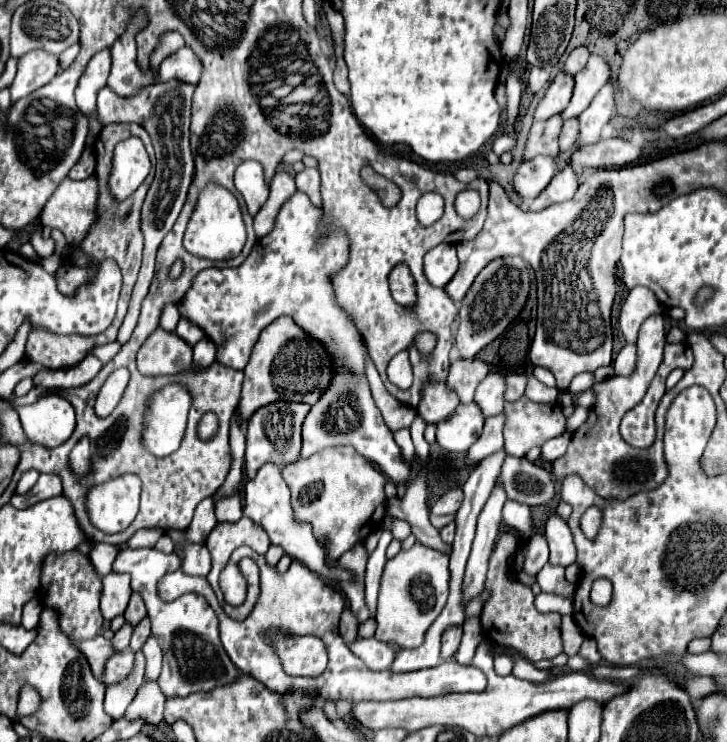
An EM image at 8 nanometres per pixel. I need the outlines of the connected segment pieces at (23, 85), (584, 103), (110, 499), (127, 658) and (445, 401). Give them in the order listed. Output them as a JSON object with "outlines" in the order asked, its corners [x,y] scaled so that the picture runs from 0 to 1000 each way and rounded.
{"outlines":[[[[59,67],[37,70],[23,84],[23,102],[12,119],[15,135],[23,137],[48,124],[51,119],[62,116],[78,100],[78,94],[81,94],[78,75]]],[[[813,75],[807,89],[791,100],[791,121],[783,143],[772,151],[774,162],[794,159],[818,132],[818,127],[832,116],[838,108],[838,89],[829,75]]],[[[183,639],[131,652],[117,666],[122,701],[139,717],[164,717],[186,701],[191,687],[194,647]]],[[[175,873],[172,879],[166,881],[155,881],[147,892],[144,892],[144,903],[142,903],[142,919],[144,922],[155,922],[155,919],[164,919],[166,914],[172,914],[180,903],[180,895],[183,895],[183,879]]],[[[607,515],[607,520],[590,518],[585,520],[585,531],[574,555],[587,571],[601,571],[618,563],[618,558],[623,558],[623,553],[629,550],[629,544],[631,544],[629,534],[620,526],[612,526],[612,515]]]]}

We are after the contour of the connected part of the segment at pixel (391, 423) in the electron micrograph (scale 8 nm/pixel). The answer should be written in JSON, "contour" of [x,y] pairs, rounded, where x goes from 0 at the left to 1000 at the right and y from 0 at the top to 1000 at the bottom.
{"contour":[[[505,485],[505,509],[508,509],[508,518],[510,518],[516,544],[519,544],[519,550],[524,553],[524,558],[530,563],[530,571],[538,580],[563,577],[574,555],[563,553],[560,547],[552,547],[541,534],[535,534],[535,528],[530,526],[530,520],[527,520],[521,504],[519,504],[519,496],[513,493],[510,485]]]}

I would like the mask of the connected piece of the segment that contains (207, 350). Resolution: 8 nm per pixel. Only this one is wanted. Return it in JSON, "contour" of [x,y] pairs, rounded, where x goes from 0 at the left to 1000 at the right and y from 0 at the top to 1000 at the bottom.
{"contour":[[[279,456],[276,461],[271,461],[271,466],[265,466],[265,491],[274,499],[287,496],[296,488],[296,466],[293,461],[287,461],[287,456]]]}

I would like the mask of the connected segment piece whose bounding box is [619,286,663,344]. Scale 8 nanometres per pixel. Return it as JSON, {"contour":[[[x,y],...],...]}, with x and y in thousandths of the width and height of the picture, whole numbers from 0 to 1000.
{"contour":[[[876,385],[876,391],[868,391],[854,410],[851,418],[851,442],[865,464],[876,461],[879,439],[898,423],[909,423],[912,412],[904,407],[901,396],[895,391],[887,391],[884,385]]]}

